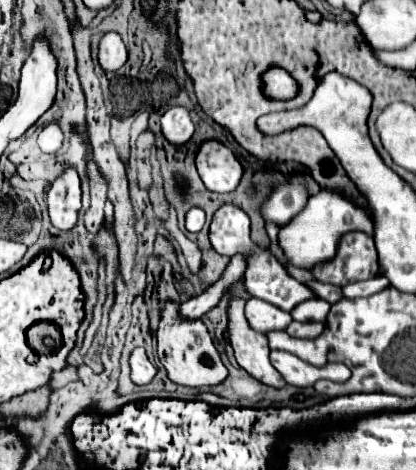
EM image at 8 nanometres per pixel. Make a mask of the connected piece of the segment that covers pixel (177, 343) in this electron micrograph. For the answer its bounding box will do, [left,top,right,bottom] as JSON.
[158,301,228,387]

